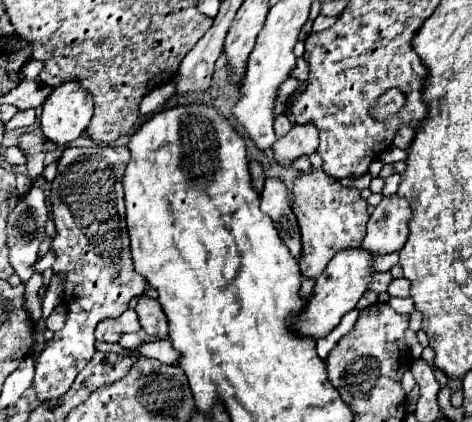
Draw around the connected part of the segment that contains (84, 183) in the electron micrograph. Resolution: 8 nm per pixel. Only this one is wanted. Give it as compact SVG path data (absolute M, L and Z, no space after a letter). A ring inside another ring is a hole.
M65 147L57 159L57 175L51 183L51 207L57 235L51 249L57 255L53 273L65 273L65 291L63 303L67 305L67 323L61 331L47 341L43 353L35 361L35 379L31 389L41 401L61 397L77 377L77 373L89 363L95 349L93 331L97 323L105 317L119 317L129 301L135 295L141 295L147 287L145 277L135 273L131 253L129 253L129 235L125 227L125 205L123 205L123 173L131 159L127 147Z

